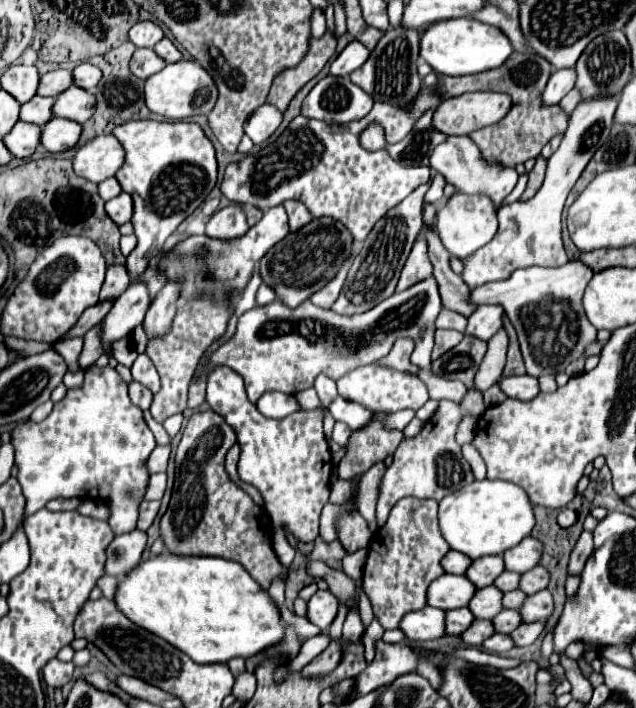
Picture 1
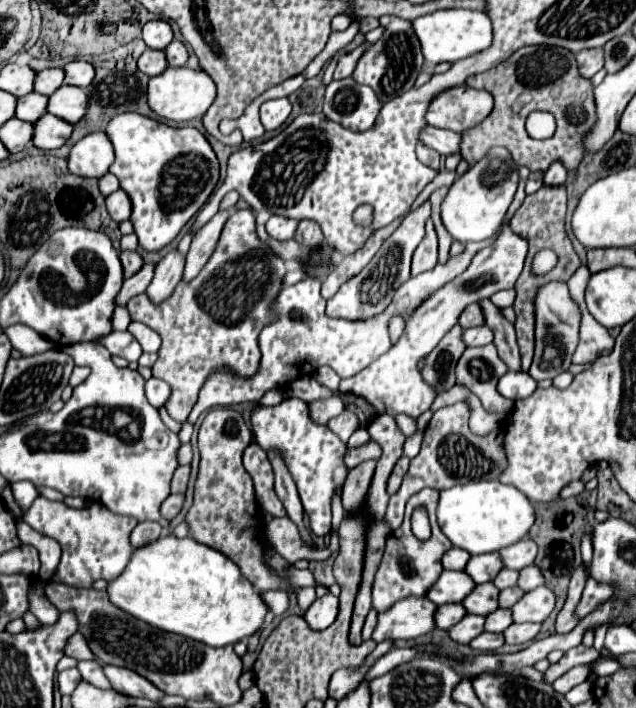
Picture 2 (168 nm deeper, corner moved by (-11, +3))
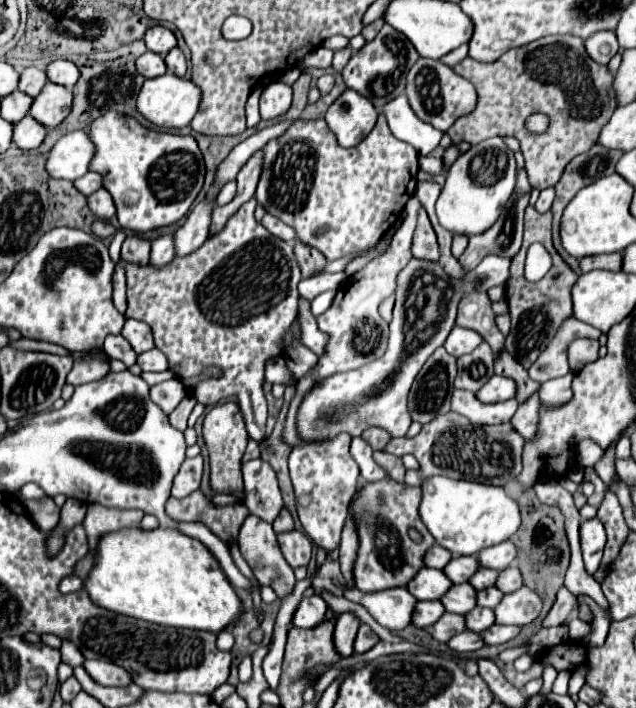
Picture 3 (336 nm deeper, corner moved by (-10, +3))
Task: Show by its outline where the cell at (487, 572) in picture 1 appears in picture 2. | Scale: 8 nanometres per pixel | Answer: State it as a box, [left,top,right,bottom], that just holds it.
[467,552,503,582]

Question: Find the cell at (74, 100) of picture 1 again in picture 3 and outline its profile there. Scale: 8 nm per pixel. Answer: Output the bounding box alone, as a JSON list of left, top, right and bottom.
[28,82,72,128]

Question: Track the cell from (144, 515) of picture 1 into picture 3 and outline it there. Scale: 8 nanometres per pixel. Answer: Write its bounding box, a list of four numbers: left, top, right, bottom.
[166,490,250,544]

